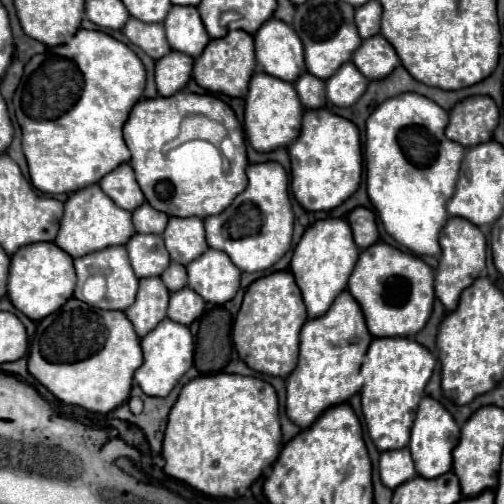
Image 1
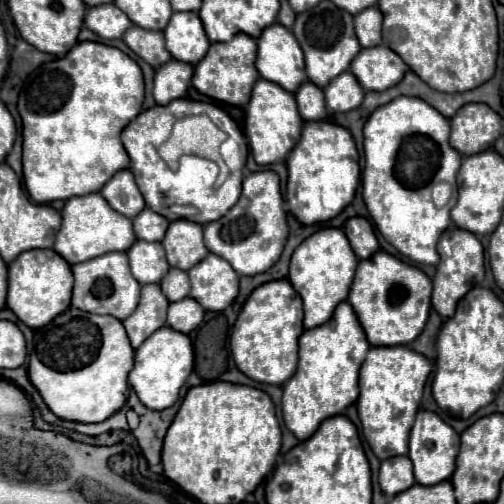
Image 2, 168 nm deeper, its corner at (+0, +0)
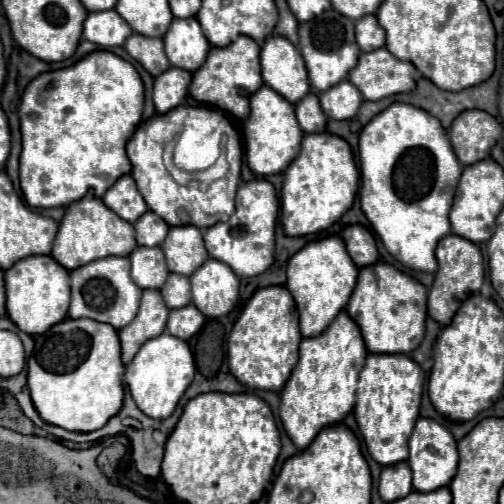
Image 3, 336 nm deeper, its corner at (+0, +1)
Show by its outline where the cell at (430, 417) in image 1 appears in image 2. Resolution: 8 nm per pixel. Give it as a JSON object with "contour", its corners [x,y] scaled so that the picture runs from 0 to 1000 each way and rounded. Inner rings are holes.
{"contour":[[[833,813],[813,857],[813,913],[821,921],[821,948],[829,960],[869,960],[869,952],[889,952],[901,937],[901,913],[909,901],[909,865],[897,845],[889,845],[865,817]]]}

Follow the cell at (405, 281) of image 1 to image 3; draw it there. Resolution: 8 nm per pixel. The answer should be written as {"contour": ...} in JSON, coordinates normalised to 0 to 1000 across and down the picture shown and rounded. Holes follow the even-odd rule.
{"contour":[[[770,522],[718,530],[706,573],[690,597],[690,625],[710,641],[734,700],[817,700],[841,673],[845,569]]]}

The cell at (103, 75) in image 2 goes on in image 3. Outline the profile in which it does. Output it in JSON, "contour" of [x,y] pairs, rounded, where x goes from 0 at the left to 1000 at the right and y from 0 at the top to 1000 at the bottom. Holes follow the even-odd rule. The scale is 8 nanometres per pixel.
{"contour":[[[187,101],[155,125],[63,157],[40,204],[40,371],[60,411],[135,411],[167,387],[198,395],[242,347],[262,339],[250,284],[282,244],[286,169],[274,141],[218,101]]]}

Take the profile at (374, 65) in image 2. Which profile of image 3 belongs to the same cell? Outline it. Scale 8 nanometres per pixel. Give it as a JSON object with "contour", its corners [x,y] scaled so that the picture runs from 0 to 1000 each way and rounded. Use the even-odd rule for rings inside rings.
{"contour":[[[762,93],[718,105],[710,129],[690,157],[702,165],[726,200],[750,200],[786,185],[813,185],[825,177],[825,133],[813,121],[794,121]]]}

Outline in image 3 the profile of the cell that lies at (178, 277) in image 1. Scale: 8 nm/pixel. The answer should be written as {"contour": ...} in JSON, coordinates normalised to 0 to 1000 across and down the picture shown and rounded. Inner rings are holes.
{"contour":[[[333,546],[329,569],[317,573],[325,601],[333,613],[353,613],[353,609],[369,609],[377,601],[377,554],[365,546]]]}

